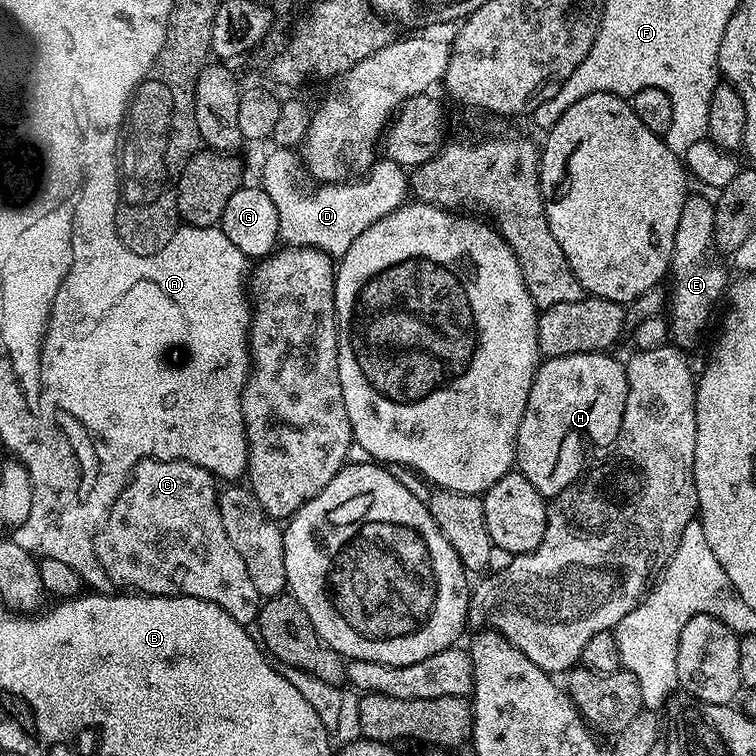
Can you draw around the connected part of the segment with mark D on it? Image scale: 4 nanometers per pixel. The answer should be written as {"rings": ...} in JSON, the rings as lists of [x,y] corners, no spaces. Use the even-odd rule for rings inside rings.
{"rings":[[[277,148],[271,149],[271,151],[262,164],[258,182],[267,197],[274,202],[275,210],[278,212],[280,235],[284,232],[284,220],[288,220],[288,236],[281,241],[289,247],[317,248],[334,258],[339,258],[344,255],[363,230],[368,229],[374,222],[380,221],[387,213],[393,212],[405,203],[410,190],[407,171],[393,160],[382,158],[372,165],[365,178],[328,182],[319,185],[316,192],[304,192],[297,184],[298,170],[302,166],[295,151],[293,149]]]}

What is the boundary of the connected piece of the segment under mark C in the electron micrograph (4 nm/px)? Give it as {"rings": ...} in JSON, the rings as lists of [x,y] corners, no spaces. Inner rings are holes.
{"rings":[[[145,459],[137,462],[132,468],[132,475],[124,489],[118,494],[118,498],[112,504],[108,516],[104,520],[102,530],[96,533],[96,557],[104,573],[111,578],[113,585],[131,590],[136,594],[145,596],[189,596],[190,598],[202,598],[214,602],[214,606],[222,606],[230,618],[234,618],[239,624],[248,625],[256,622],[256,615],[260,613],[262,597],[258,590],[254,590],[254,582],[250,582],[250,573],[246,570],[246,562],[242,562],[242,554],[230,546],[230,538],[226,538],[226,530],[222,530],[222,518],[218,514],[218,480],[212,473],[207,472],[202,466],[191,464],[189,460],[152,460]]]}

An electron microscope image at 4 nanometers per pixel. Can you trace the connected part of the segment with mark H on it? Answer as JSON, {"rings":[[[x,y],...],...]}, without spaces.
{"rings":[[[607,351],[583,352],[569,356],[549,356],[536,369],[536,377],[530,386],[530,394],[526,402],[526,410],[522,414],[522,422],[516,435],[515,467],[538,490],[551,498],[562,494],[580,479],[584,468],[584,447],[587,444],[597,444],[607,449],[615,444],[626,406],[628,379],[624,373],[625,365],[620,364],[614,357],[608,356]]]}

